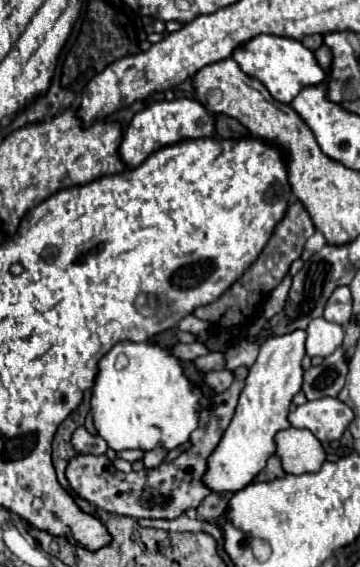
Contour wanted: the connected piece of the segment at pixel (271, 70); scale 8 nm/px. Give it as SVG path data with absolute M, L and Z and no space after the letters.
M259 34L247 42L243 42L243 46L239 46L231 58L241 66L241 70L251 76L257 78L267 90L269 94L283 102L283 104L291 104L293 98L307 86L315 86L321 84L325 80L325 72L323 68L317 64L313 52L309 48L305 48L299 40L293 38L285 38L285 36L275 36L275 34Z

